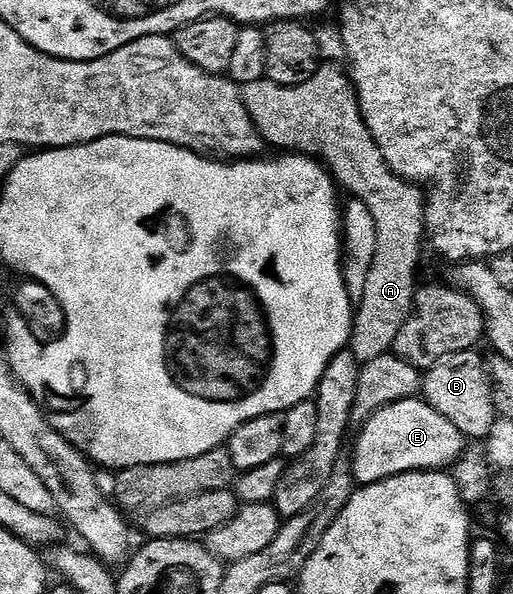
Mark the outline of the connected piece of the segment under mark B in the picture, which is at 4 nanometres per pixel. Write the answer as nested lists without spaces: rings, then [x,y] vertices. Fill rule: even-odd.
[[[475,350],[457,352],[453,356],[445,356],[445,360],[437,360],[437,364],[433,364],[431,369],[423,374],[421,394],[429,405],[441,412],[441,416],[445,416],[445,420],[449,420],[463,433],[464,439],[486,439],[487,433],[493,428],[497,417],[497,399],[491,381],[491,371],[487,368],[487,358]]]

